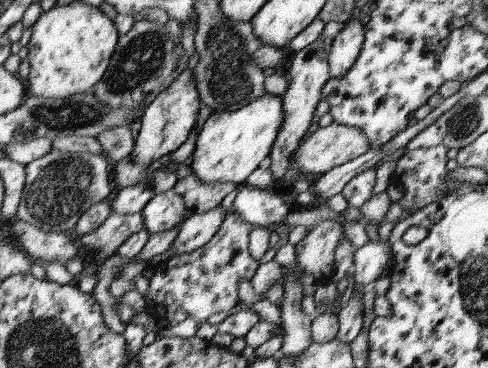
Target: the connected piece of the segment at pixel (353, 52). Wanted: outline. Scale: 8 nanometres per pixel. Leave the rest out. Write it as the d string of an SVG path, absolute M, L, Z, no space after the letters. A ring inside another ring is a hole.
M351 17L343 29L335 35L333 43L331 43L331 51L329 51L329 77L343 77L343 73L347 73L347 69L351 69L351 65L355 63L361 45L365 39L365 27L361 25L361 21L355 17Z

